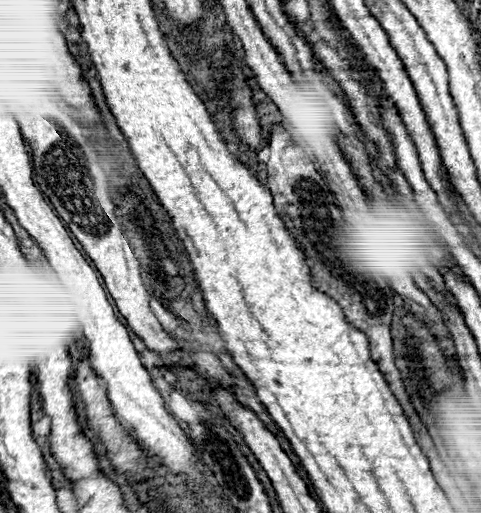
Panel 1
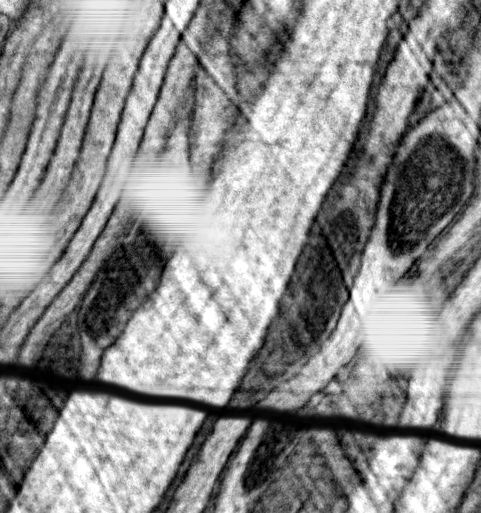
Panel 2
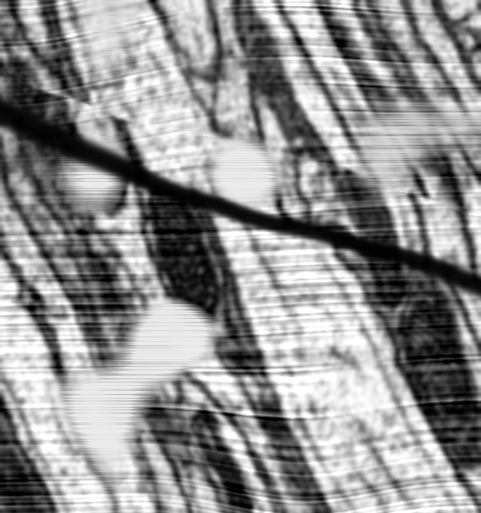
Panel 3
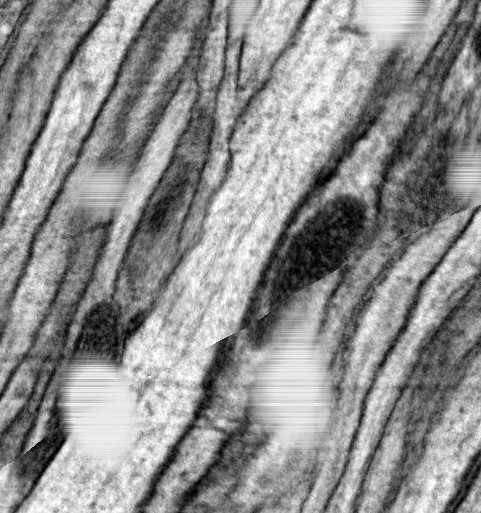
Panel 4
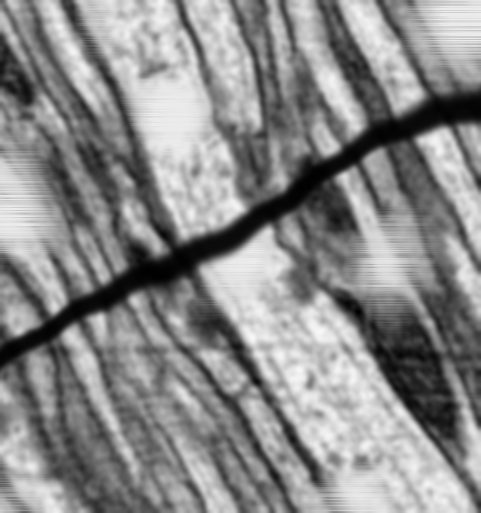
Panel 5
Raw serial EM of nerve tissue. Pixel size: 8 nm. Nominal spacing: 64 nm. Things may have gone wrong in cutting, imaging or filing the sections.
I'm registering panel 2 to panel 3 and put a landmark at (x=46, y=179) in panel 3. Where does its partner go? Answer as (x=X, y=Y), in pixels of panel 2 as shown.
(x=469, y=222)

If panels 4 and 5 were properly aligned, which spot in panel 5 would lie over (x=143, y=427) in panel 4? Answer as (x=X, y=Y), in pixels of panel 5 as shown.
(x=320, y=405)

